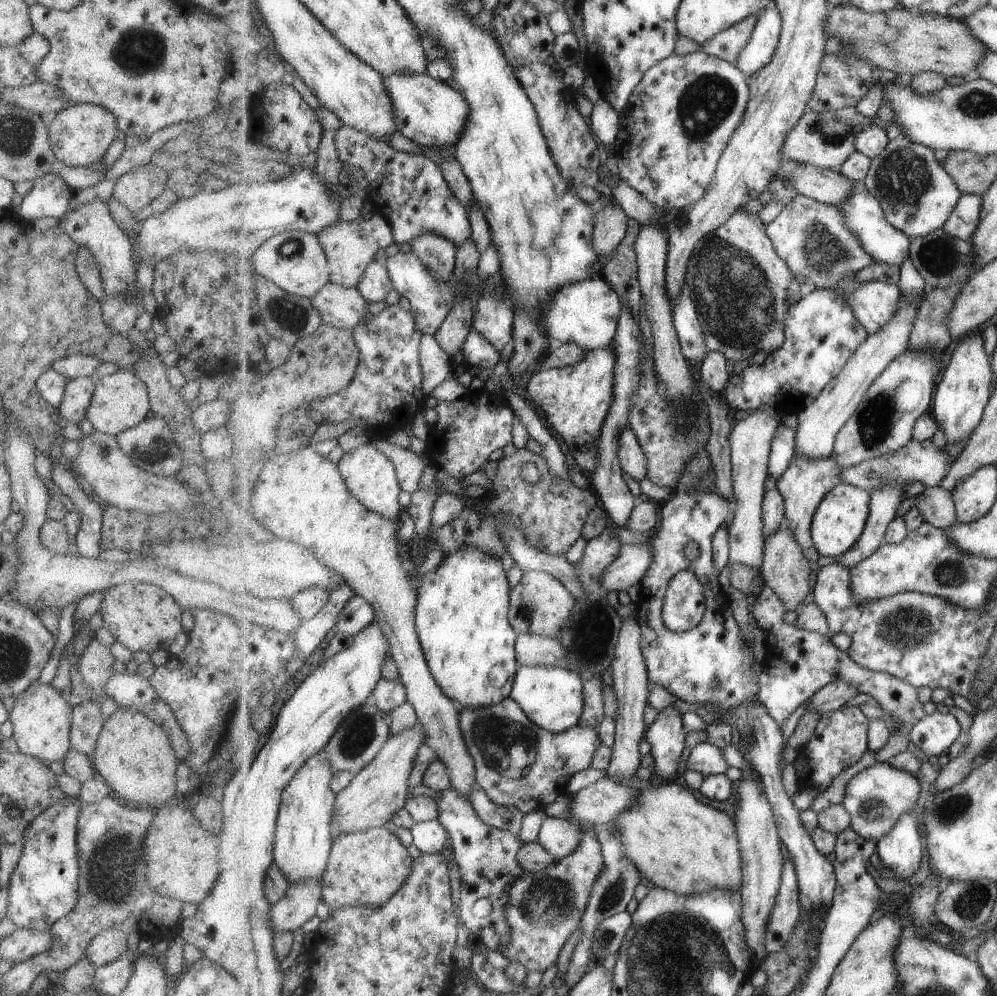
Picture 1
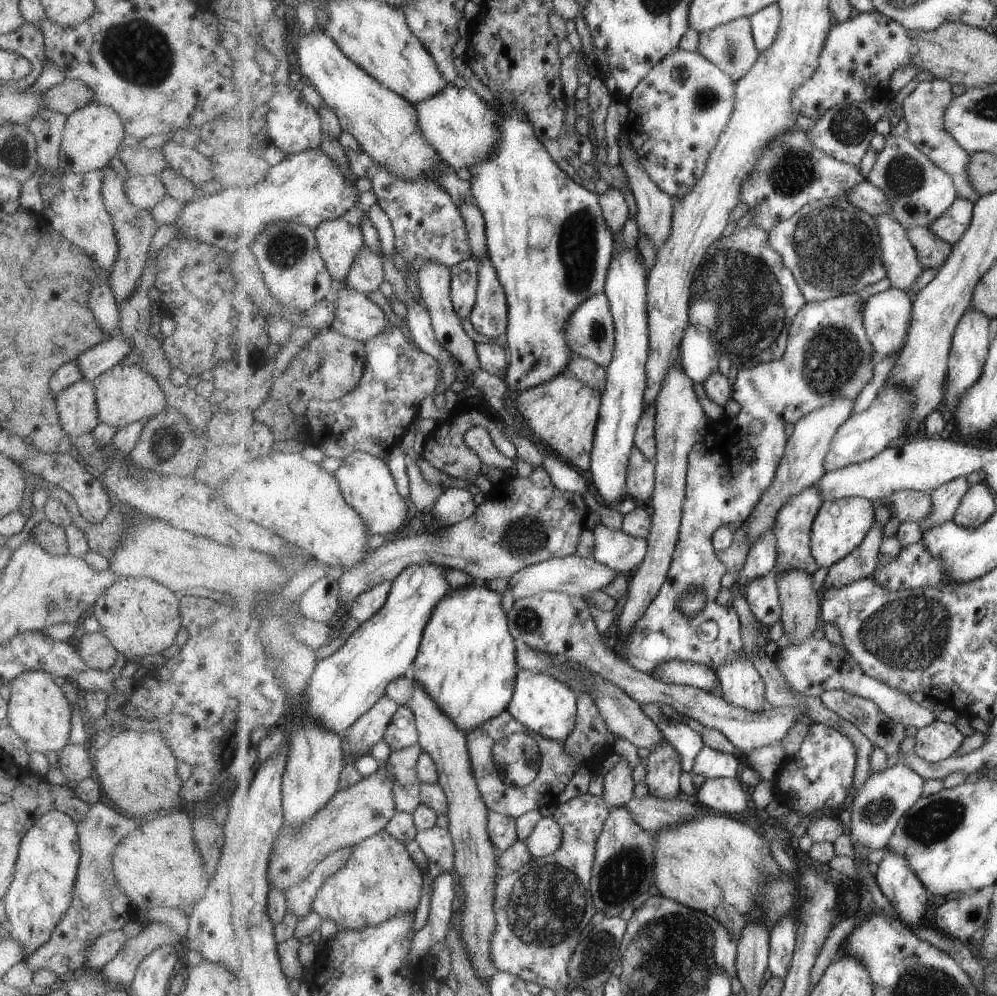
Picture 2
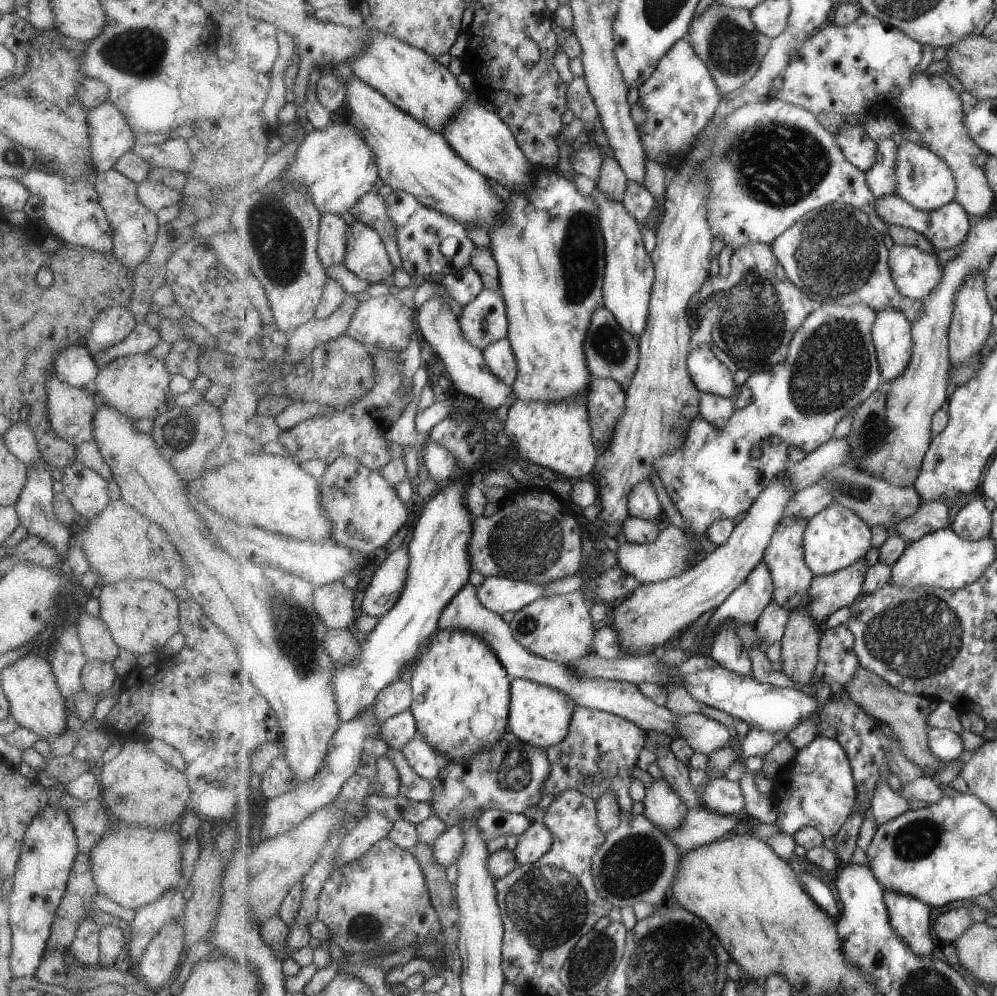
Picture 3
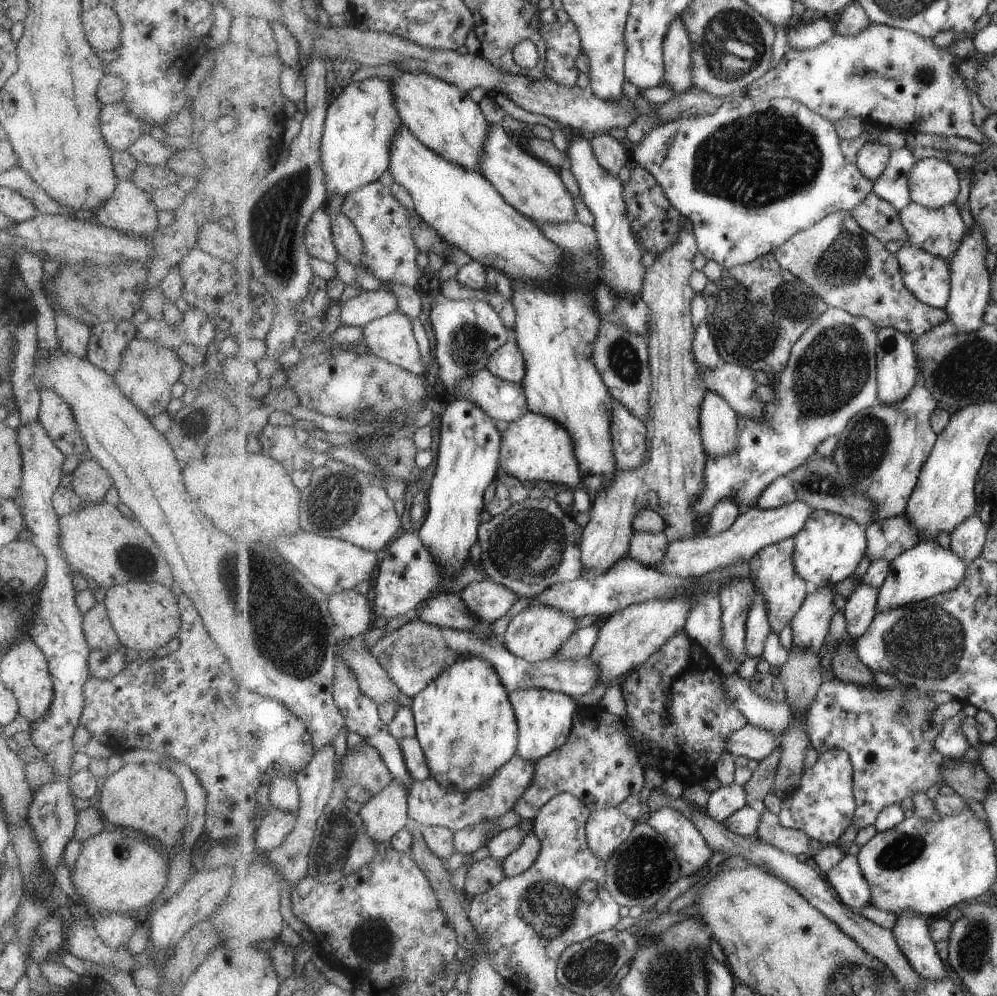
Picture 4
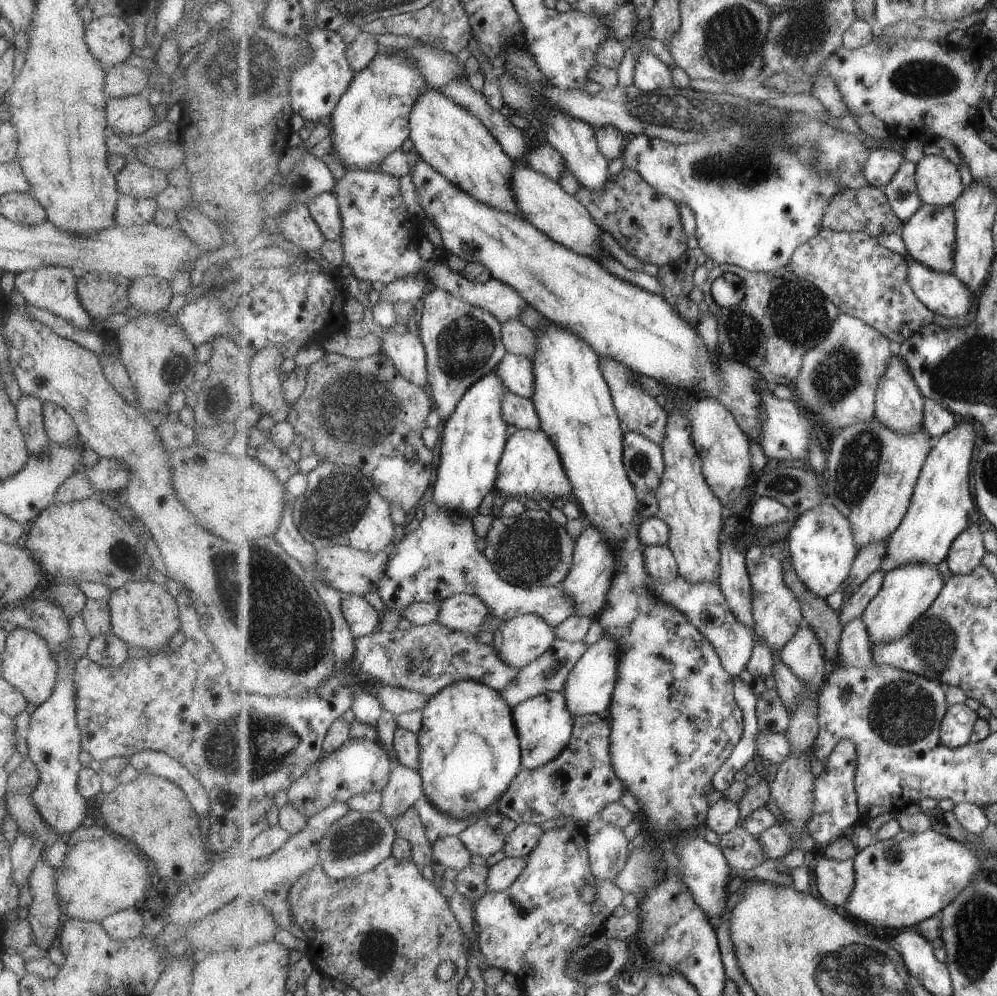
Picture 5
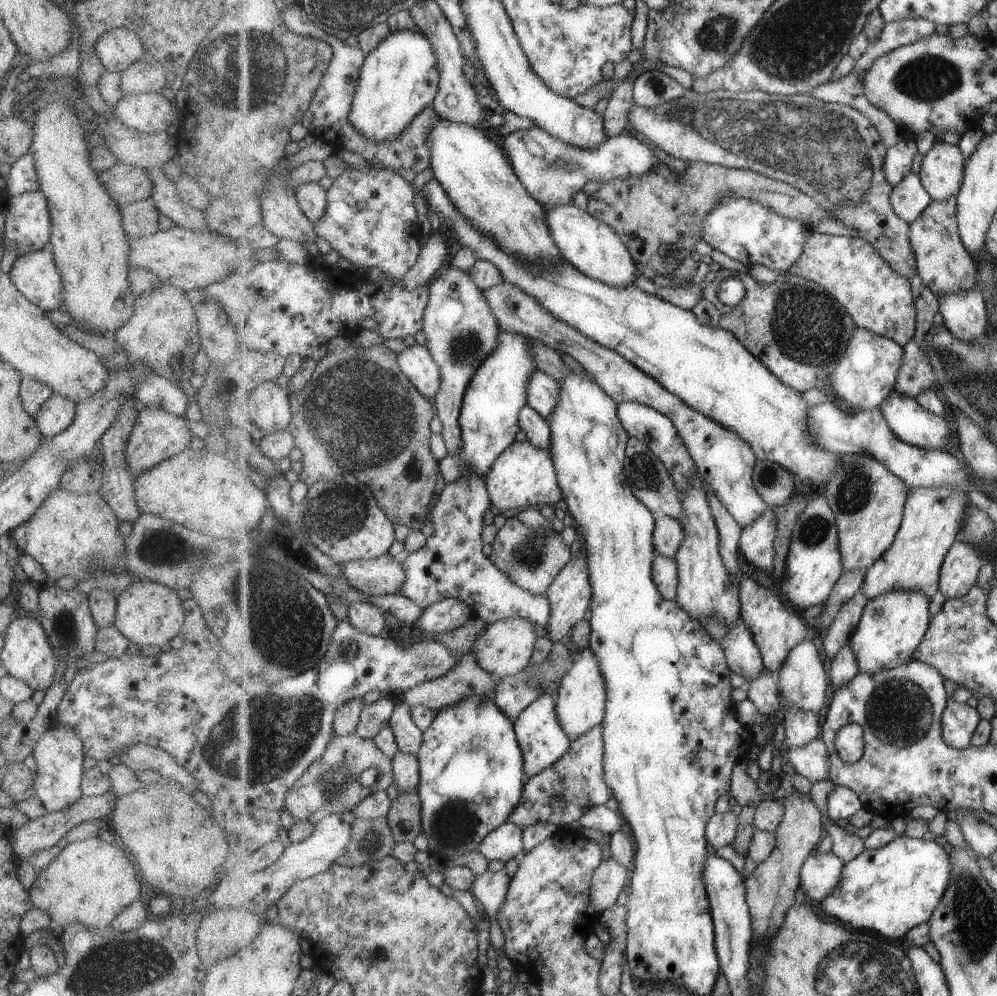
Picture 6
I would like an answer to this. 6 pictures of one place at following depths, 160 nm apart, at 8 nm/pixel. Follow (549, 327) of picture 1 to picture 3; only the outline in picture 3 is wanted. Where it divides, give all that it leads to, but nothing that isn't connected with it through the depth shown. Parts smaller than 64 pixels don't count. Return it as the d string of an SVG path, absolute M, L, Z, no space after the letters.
M606 307L594 312L586 336L586 355L590 371L595 377L616 380L629 389L640 365L640 340L636 339Z

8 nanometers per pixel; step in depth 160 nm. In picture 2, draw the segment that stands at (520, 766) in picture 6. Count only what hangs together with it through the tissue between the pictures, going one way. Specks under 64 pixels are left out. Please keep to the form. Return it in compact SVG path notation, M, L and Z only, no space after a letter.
M477 581L464 589L451 590L433 611L422 638L418 658L413 664L412 674L416 680L467 735L507 711L514 699L519 672L518 642L510 631L510 620L503 610L502 596L499 592L489 590L483 582Z

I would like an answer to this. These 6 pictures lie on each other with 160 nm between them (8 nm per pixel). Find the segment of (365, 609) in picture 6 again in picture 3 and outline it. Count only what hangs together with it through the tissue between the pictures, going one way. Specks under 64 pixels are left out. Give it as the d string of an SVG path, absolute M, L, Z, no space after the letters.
M341 581L324 584L314 590L315 608L329 629L355 628L357 602L355 591Z

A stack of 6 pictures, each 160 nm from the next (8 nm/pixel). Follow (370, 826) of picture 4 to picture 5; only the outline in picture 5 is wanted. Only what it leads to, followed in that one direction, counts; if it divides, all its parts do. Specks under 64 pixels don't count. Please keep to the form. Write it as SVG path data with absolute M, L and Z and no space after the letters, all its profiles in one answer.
M398 764L393 767L389 784L382 794L379 812L393 822L421 799L424 794L423 778L417 770Z

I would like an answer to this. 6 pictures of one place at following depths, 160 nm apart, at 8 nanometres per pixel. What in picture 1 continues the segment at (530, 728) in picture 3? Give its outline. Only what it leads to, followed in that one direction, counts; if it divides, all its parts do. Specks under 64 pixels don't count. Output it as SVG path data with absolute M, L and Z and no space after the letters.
M520 665L510 697L520 704L525 714L552 733L560 733L581 724L586 707L585 682L578 672L561 667Z

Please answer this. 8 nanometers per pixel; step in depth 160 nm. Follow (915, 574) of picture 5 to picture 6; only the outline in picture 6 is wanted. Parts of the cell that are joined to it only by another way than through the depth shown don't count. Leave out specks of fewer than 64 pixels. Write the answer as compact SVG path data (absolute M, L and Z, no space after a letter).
M894 589L869 601L850 643L858 658L861 673L880 673L914 660L915 651L930 627L931 597L921 591Z

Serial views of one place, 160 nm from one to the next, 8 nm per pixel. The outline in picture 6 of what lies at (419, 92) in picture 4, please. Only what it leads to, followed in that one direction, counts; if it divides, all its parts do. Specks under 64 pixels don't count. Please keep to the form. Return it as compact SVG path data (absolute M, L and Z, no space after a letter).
M439 118L430 132L428 141L432 148L431 168L435 178L439 179L458 211L470 219L479 231L486 233L488 237L493 237L503 249L509 254L513 253L515 257L522 257L529 261L565 260L552 237L546 219L547 208L527 190L526 185L515 172L506 150L495 140L491 140L489 133L485 131L485 126L454 123Z

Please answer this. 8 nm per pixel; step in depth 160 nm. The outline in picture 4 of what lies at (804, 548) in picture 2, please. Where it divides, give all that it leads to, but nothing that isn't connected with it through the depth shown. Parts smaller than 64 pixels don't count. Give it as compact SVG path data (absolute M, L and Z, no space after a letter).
M796 536L766 546L751 560L751 577L756 590L764 595L769 622L772 630L777 634L783 632L787 626L792 628L795 616L798 615L799 609L803 606L808 593L811 591L810 584L803 580L803 577L797 572L794 563L795 549Z

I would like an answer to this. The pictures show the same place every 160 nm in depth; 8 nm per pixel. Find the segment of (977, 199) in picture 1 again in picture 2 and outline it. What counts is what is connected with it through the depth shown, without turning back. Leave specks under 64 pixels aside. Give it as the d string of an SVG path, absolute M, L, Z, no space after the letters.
M959 197L942 214L939 219L931 223L929 228L935 232L939 238L956 245L966 234L974 218L975 203Z

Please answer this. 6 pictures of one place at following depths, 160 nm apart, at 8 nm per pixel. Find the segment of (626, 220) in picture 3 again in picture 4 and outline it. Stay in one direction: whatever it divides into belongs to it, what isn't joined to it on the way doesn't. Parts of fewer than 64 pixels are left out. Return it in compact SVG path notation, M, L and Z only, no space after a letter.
M577 132L577 137L569 141L567 152L570 157L570 168L581 185L582 200L595 217L595 228L606 258L601 278L610 284L618 297L627 297L636 301L645 288L645 276L648 269L645 269L645 266L641 264L641 256L644 252L641 245L638 244L639 240L634 235L634 230L631 228L624 184L617 178L617 175L611 174L607 172L606 168L603 168L598 157L595 156L591 141L584 138L582 133Z

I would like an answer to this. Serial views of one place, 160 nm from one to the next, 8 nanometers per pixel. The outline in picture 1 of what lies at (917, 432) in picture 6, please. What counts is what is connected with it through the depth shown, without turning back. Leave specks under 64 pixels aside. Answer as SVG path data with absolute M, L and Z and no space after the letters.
M851 274L839 281L834 289L845 289L847 304L852 306L859 322L869 334L879 332L898 312L903 300L899 285L871 281L863 283Z

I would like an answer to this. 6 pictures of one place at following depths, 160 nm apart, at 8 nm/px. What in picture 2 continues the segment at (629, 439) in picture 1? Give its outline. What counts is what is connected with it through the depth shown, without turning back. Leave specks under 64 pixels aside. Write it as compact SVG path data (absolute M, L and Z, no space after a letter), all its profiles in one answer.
M634 448L630 456L628 481L625 486L630 498L638 504L649 507L656 489L656 457L647 460L639 448Z

